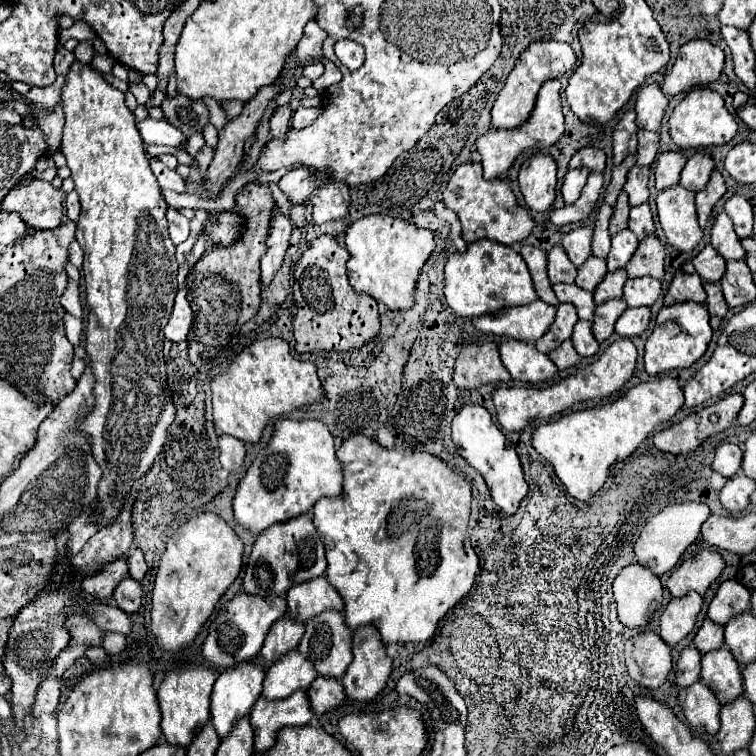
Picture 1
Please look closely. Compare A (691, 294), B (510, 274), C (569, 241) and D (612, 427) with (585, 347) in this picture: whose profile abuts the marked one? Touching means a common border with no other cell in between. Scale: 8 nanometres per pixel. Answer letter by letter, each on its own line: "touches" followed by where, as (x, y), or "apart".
A: apart
B: apart
C: apart
D: apart

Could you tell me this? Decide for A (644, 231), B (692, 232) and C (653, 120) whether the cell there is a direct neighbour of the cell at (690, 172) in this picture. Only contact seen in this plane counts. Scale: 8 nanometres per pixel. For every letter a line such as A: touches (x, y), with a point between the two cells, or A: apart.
A: apart
B: touches (686, 188)
C: apart

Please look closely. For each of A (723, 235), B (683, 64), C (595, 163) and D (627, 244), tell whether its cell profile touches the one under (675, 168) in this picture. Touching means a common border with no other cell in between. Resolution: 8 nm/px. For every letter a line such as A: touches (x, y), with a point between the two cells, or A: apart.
A: apart
B: apart
C: apart
D: apart

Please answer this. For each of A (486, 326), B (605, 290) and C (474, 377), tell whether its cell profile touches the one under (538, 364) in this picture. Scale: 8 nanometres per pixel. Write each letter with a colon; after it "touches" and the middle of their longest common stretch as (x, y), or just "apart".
A: touches (521, 340)
B: apart
C: touches (504, 364)

